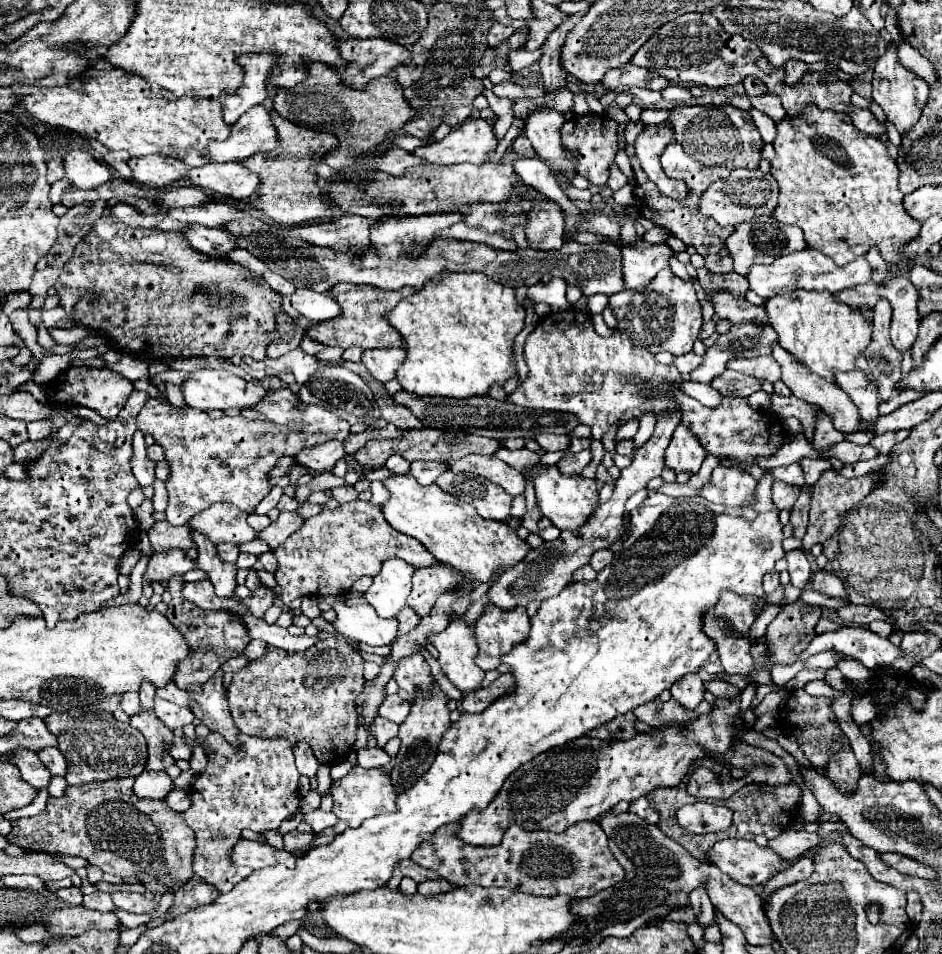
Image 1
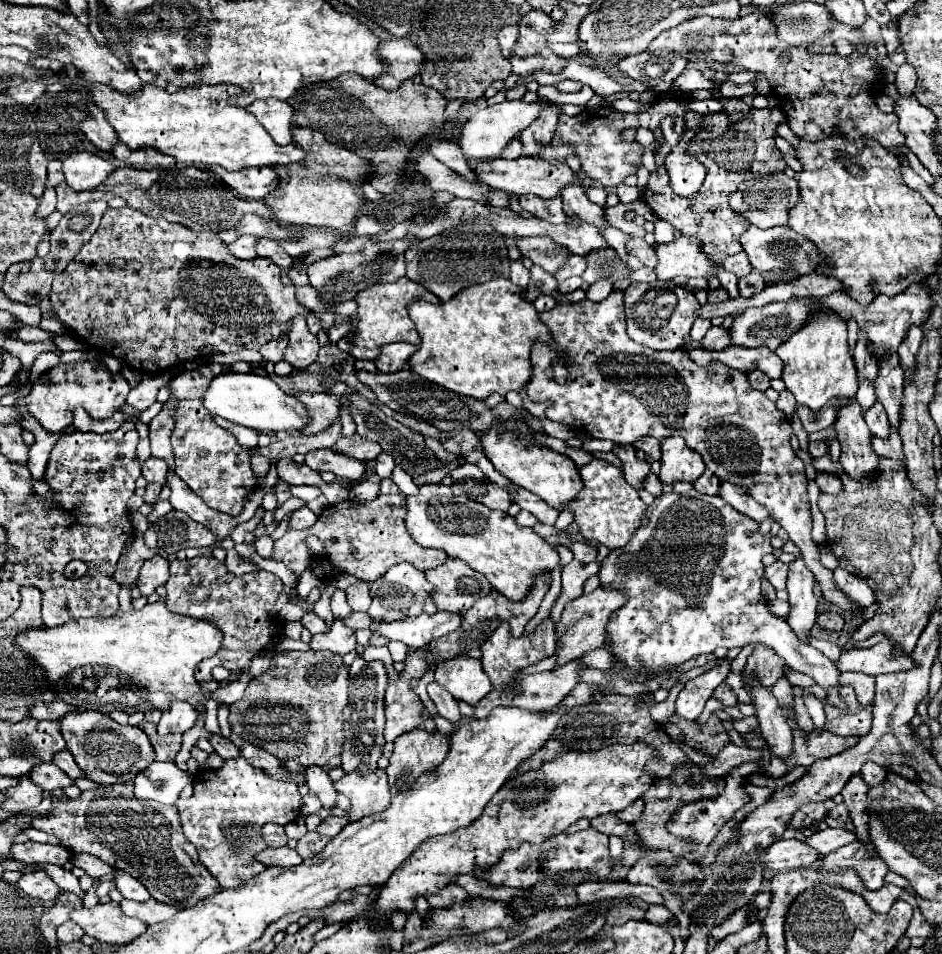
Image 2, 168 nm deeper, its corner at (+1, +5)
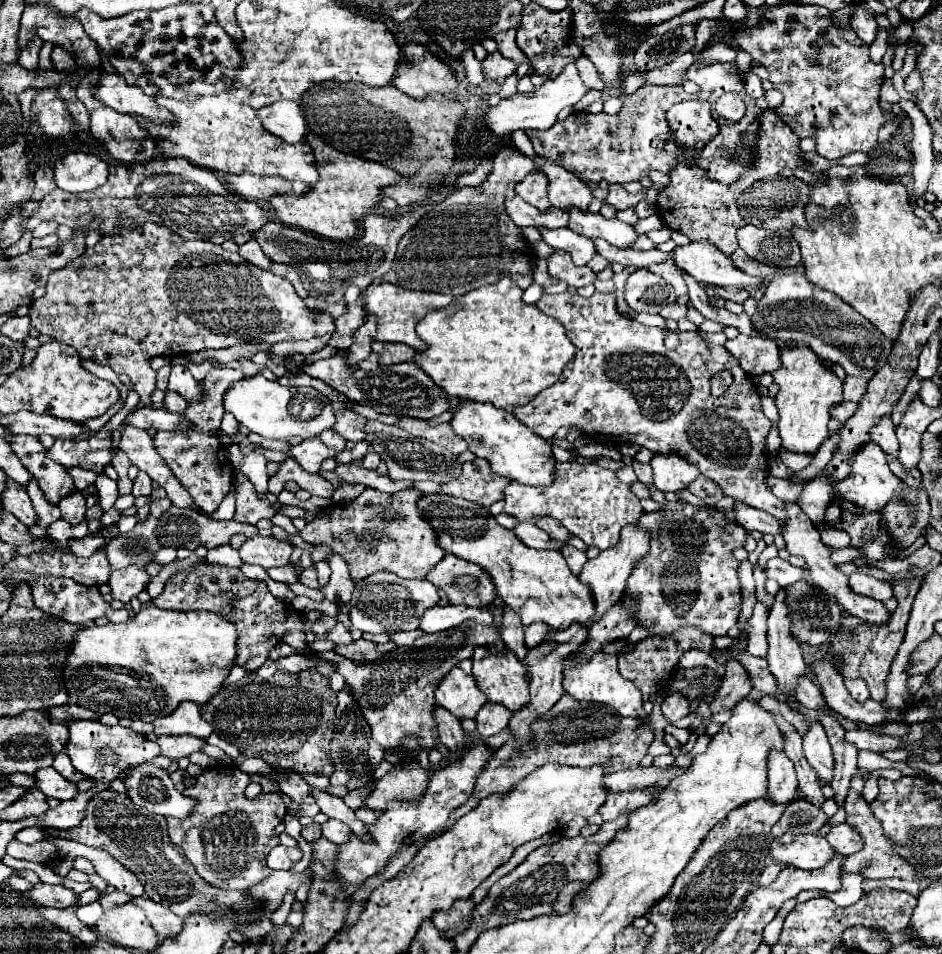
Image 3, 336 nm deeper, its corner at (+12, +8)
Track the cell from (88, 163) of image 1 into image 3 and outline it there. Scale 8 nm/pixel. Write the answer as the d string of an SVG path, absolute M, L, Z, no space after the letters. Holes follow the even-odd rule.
M72 152L54 166L54 178L66 192L96 190L108 180L108 164L96 154Z

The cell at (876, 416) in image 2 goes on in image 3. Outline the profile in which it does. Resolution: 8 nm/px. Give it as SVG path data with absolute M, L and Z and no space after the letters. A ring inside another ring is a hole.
M882 418L880 424L870 434L872 434L872 442L876 442L886 454L898 458L898 438L894 434L894 426L890 418Z

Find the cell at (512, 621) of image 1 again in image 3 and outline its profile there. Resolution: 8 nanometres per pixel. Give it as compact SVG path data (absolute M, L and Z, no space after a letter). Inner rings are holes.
M476 648L472 664L472 676L488 702L502 704L510 712L518 712L530 702L526 666L516 660L514 652L490 654L486 648Z

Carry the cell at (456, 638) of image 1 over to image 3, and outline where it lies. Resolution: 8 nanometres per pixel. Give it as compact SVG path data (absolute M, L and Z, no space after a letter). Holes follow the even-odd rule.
M454 668L436 688L438 706L446 708L456 718L476 718L478 710L488 702L486 696L478 690L474 676L464 674L460 668Z

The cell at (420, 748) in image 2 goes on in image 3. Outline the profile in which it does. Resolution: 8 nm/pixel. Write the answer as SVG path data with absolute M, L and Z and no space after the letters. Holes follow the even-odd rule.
M400 766L398 770L382 776L376 784L376 790L366 798L364 808L382 812L390 800L400 802L418 802L418 798L428 788L428 774L418 766Z

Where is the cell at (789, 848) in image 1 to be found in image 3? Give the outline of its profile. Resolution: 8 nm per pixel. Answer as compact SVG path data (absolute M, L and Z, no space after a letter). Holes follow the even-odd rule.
M846 822L844 824L836 824L830 834L826 836L826 840L830 842L830 846L844 854L844 856L850 856L850 854L856 854L862 850L864 842L862 842L862 836L858 836L856 830L852 830Z

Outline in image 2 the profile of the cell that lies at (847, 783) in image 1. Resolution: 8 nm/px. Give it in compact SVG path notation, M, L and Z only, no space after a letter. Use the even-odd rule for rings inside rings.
M857 773L849 779L849 785L845 785L845 789L841 791L843 803L849 809L851 821L857 829L857 837L861 841L865 841L869 845L869 849L873 849L871 841L869 841L869 827L867 827L867 783L863 781L863 777Z

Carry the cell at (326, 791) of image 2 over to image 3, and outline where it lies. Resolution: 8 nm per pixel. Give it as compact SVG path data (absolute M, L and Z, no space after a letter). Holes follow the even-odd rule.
M312 790L312 796L314 796L316 804L320 806L322 814L326 814L328 818L338 818L344 824L348 824L352 828L352 832L358 834L358 838L368 838L370 836L366 824L356 818L356 812L352 808L348 808L342 798L332 796L328 792L318 792L318 790Z

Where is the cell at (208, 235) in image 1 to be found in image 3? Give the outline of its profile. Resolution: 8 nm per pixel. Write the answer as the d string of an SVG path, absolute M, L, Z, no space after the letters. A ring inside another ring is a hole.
M248 240L246 244L242 244L242 246L240 246L240 256L242 256L246 262L250 262L250 264L262 268L262 270L270 270L270 266L272 266L272 262L264 256L264 252L260 250L260 246L258 246L256 240Z

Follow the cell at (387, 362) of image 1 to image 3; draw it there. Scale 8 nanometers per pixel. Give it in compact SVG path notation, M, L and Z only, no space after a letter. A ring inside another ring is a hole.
M374 342L372 350L380 356L380 362L390 366L398 362L410 362L418 350L406 344L390 344L390 342Z

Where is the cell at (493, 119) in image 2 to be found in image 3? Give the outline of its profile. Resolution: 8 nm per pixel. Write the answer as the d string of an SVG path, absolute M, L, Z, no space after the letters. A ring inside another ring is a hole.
M568 64L556 78L546 80L540 88L534 88L532 92L526 94L514 94L508 100L500 100L498 106L490 108L486 114L486 124L490 128L492 134L504 136L504 134L512 134L514 130L546 130L550 126L554 126L556 116L560 110L564 110L566 106L574 106L590 88L580 80L578 76L578 68L576 64Z

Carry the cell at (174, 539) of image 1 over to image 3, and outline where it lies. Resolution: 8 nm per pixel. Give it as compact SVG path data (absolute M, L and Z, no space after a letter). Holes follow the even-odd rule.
M172 506L166 514L162 514L162 520L160 520L158 528L156 528L156 534L160 538L160 544L164 544L168 548L196 550L198 546L206 546L210 550L210 548L228 544L234 534L244 534L246 538L252 538L252 536L258 534L258 528L252 526L252 524L240 524L240 522L234 522L234 520L222 520L222 522L220 520L212 520L206 514L196 512L192 508L186 510L186 508Z

